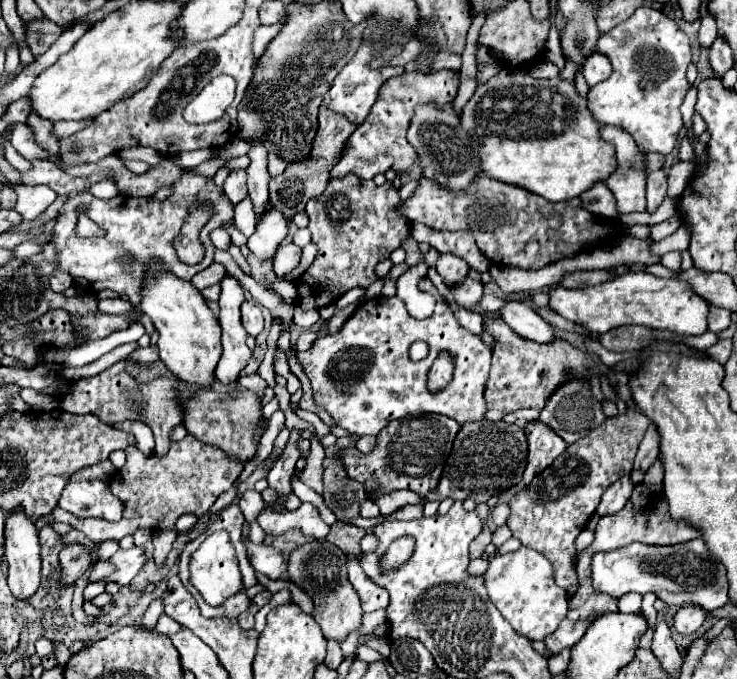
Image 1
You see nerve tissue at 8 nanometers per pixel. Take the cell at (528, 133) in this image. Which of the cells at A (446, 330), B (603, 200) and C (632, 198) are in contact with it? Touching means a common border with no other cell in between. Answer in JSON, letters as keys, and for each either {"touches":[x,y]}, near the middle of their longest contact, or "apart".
{"A":"apart","B":{"touches":[590,188]},"C":{"touches":[615,151]}}

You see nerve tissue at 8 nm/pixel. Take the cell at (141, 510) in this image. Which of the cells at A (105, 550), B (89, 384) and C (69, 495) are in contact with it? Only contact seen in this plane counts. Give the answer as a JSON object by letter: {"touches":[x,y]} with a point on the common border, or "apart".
{"A":{"touches":[108,539]},"B":{"touches":[165,452]},"C":{"touches":[96,517]}}

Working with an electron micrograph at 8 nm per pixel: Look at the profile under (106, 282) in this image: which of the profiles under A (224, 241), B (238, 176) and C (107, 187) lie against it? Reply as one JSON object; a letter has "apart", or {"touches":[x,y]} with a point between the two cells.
{"A":{"touches":[210,235]},"B":{"touches":[228,198]},"C":{"touches":[101,198]}}

